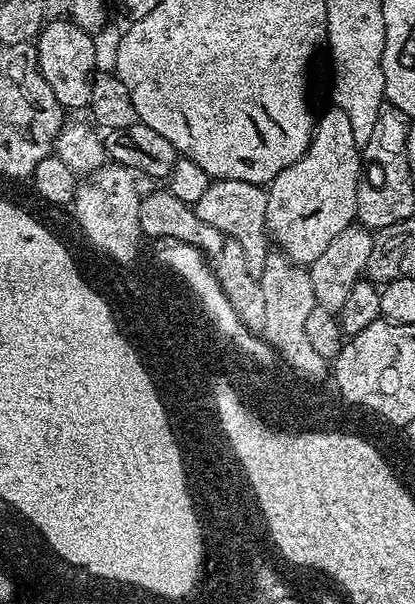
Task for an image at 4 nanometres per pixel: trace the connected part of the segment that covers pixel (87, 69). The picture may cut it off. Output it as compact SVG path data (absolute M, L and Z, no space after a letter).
M69 18L53 20L51 19L36 37L38 65L44 74L44 82L52 86L52 94L56 94L56 102L60 102L63 109L85 109L92 98L93 80L96 73L94 37L80 26L76 26Z

